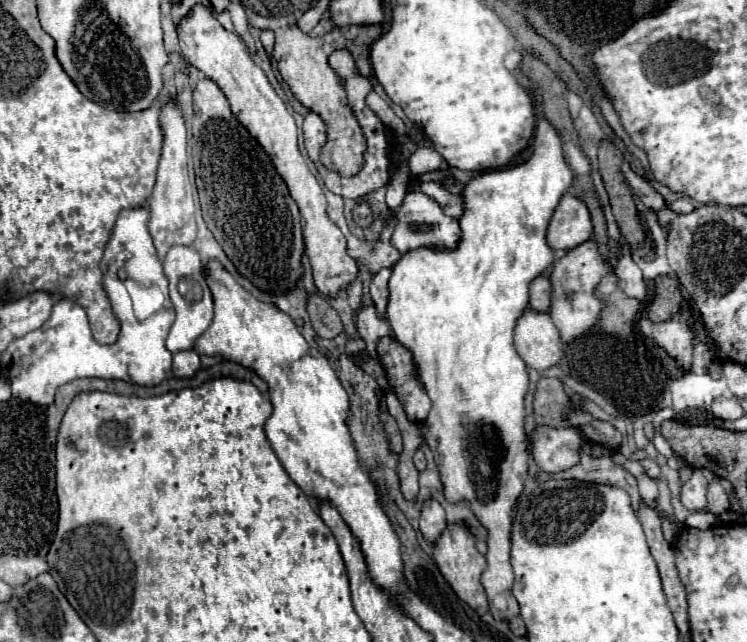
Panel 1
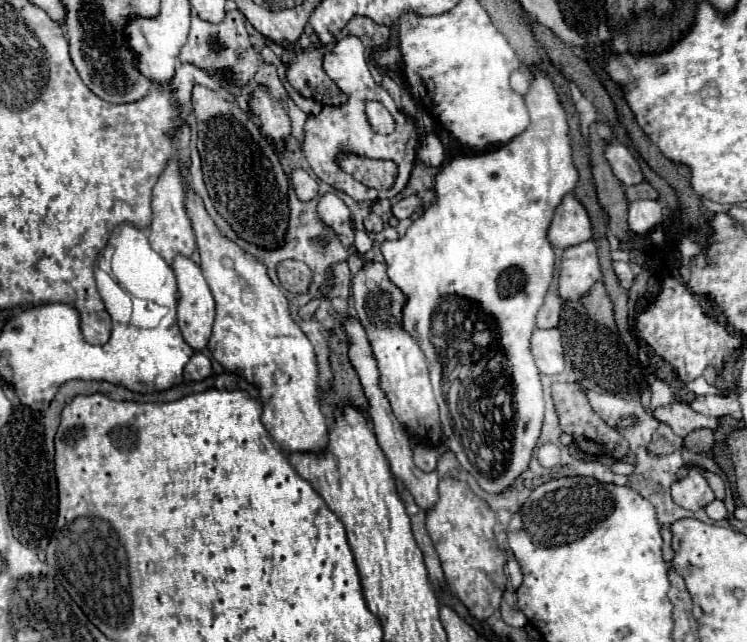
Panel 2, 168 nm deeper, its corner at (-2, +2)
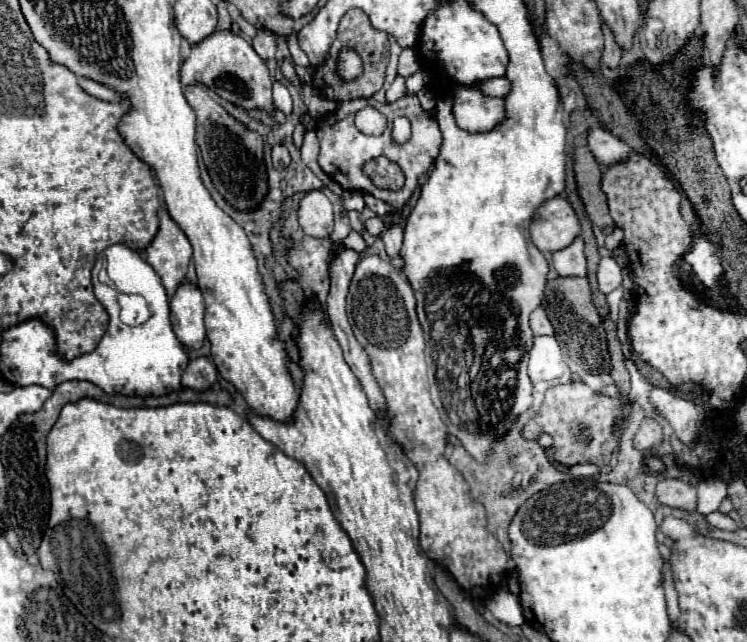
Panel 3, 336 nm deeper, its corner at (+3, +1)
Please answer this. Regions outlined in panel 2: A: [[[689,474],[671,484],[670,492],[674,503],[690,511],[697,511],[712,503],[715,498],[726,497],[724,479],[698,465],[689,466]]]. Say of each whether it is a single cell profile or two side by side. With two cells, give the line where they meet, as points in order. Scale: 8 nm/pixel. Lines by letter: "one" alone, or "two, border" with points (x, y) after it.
A: two, border (704, 470), (703, 475), (706, 478), (706, 482), (716, 497)

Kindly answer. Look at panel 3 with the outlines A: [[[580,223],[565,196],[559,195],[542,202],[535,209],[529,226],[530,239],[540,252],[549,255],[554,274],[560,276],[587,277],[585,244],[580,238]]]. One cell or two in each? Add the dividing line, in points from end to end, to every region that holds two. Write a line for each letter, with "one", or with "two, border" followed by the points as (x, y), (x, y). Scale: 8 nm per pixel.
A: two, border (578, 234), (568, 245), (553, 251), (549, 255)

